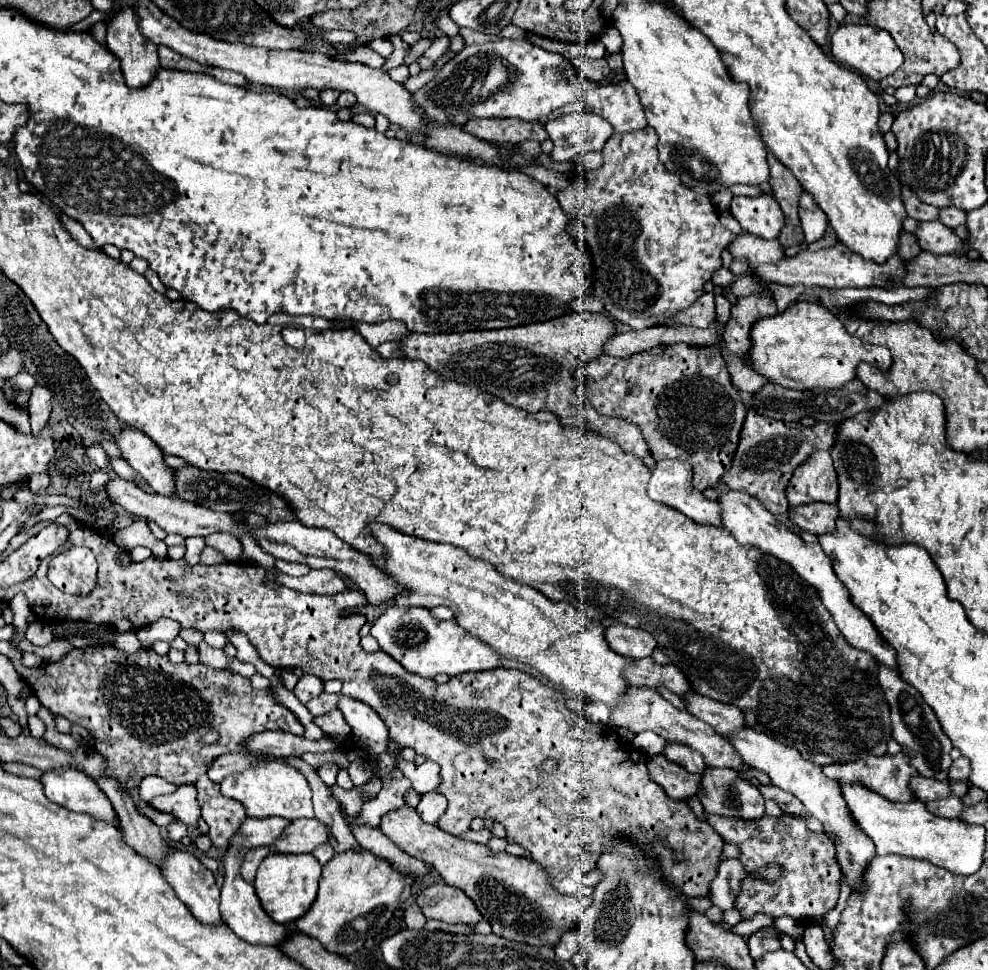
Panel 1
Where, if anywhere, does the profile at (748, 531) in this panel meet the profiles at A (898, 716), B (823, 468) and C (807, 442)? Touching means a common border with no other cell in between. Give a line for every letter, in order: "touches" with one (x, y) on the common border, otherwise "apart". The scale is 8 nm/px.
A: touches (889, 668)
B: apart
C: touches (755, 499)

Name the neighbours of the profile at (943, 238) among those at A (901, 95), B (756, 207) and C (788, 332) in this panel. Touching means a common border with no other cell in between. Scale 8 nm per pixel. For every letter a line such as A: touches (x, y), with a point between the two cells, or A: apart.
A: apart
B: apart
C: apart

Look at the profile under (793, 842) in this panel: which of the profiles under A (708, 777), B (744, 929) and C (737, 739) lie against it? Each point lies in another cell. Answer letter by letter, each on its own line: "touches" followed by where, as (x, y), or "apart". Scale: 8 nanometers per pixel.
A: touches (734, 817)
B: touches (760, 911)
C: touches (836, 856)

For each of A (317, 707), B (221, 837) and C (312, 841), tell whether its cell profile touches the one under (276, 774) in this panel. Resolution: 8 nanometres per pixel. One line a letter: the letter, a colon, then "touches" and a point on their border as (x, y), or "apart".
A: apart
B: touches (232, 799)
C: touches (301, 818)

